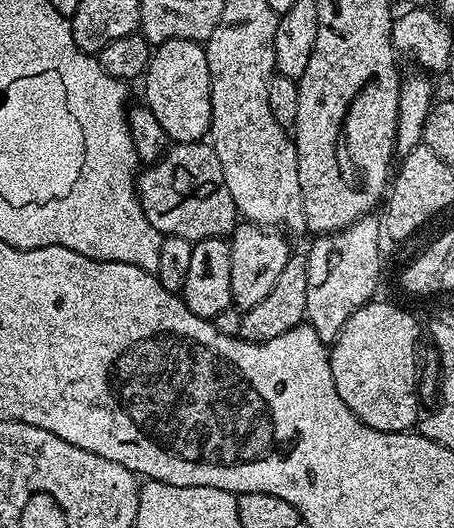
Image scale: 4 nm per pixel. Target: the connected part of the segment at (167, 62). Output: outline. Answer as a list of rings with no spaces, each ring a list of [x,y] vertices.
[[[172,39],[157,46],[150,54],[150,65],[146,68],[146,97],[144,104],[156,115],[160,127],[164,127],[167,138],[171,142],[201,141],[209,134],[210,116],[212,115],[212,99],[210,98],[210,72],[206,50],[197,41],[188,39]]]

